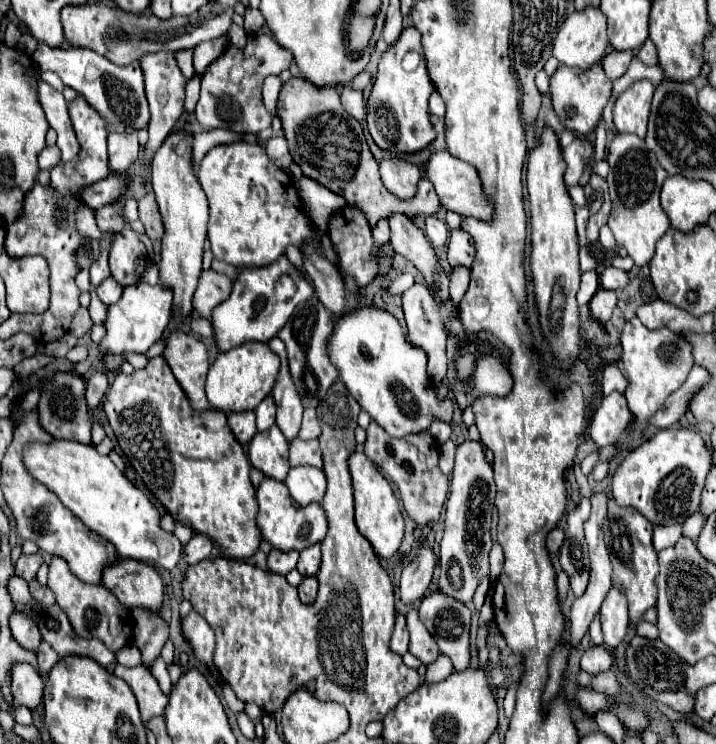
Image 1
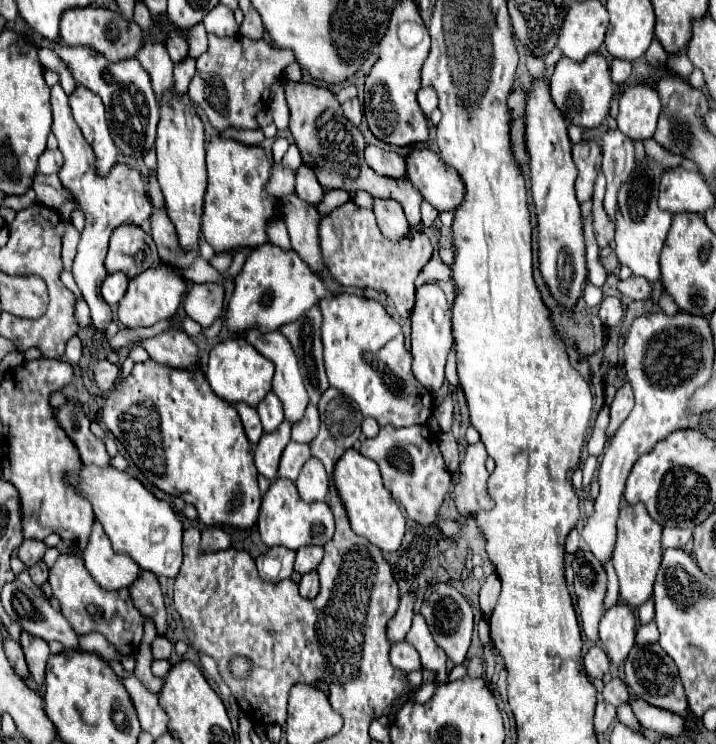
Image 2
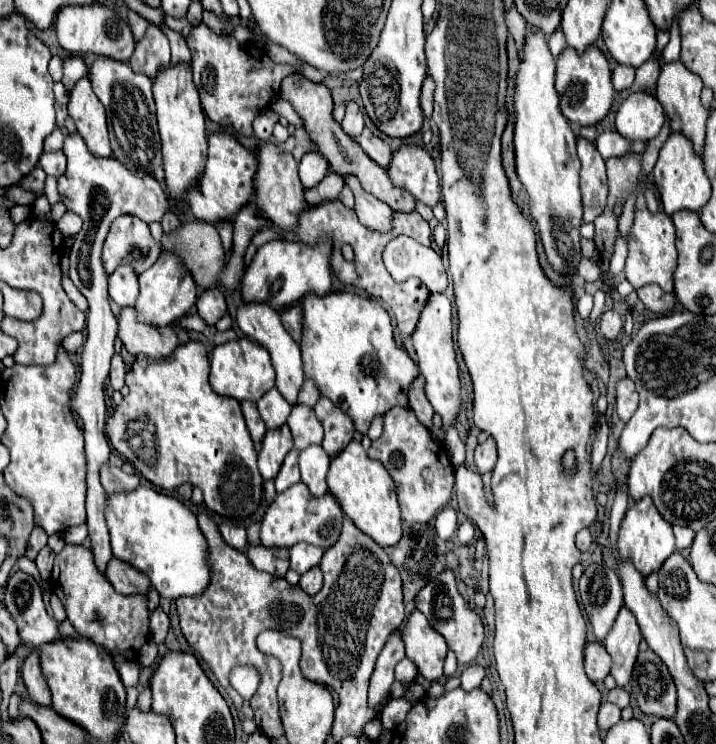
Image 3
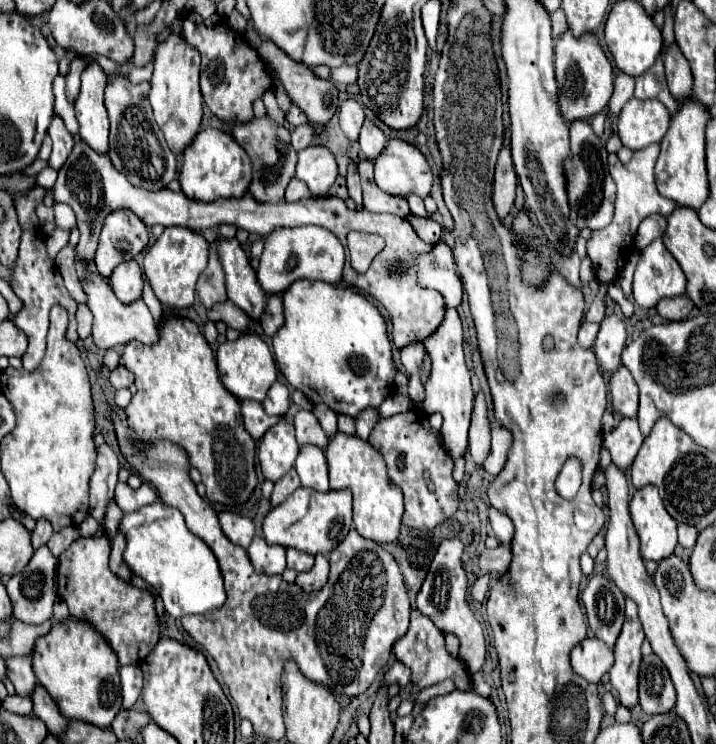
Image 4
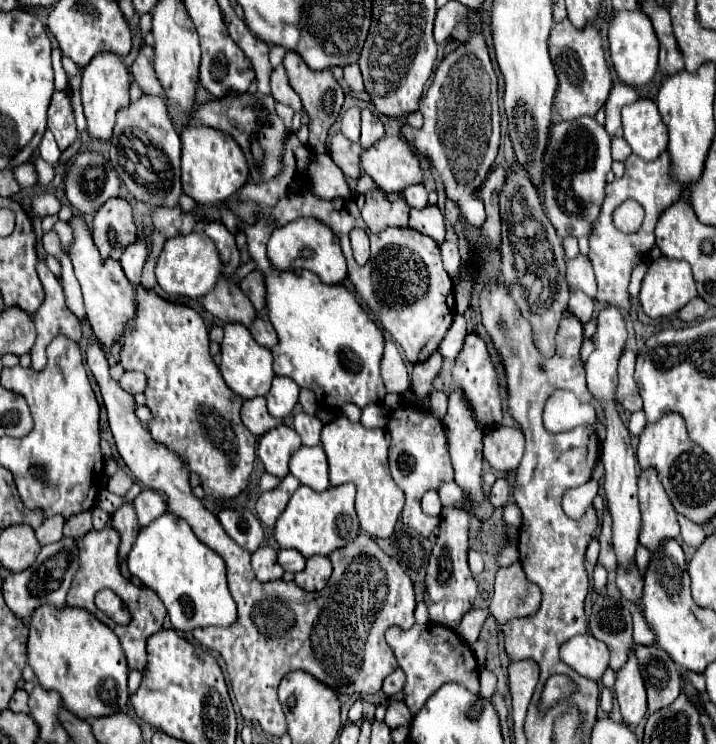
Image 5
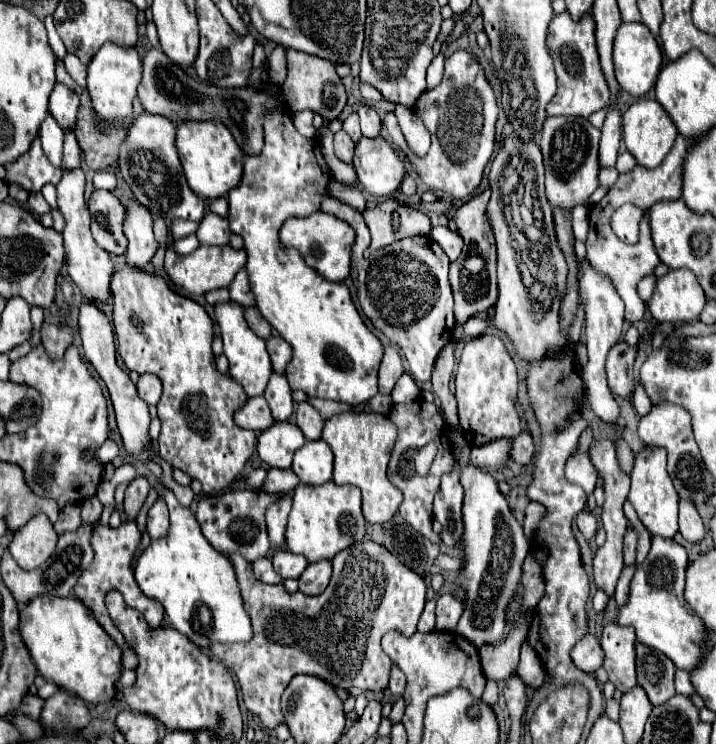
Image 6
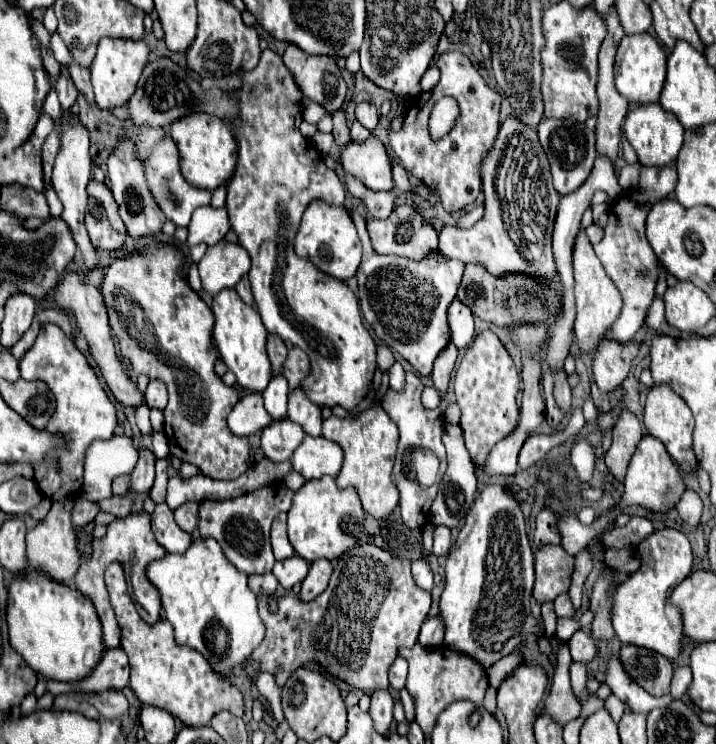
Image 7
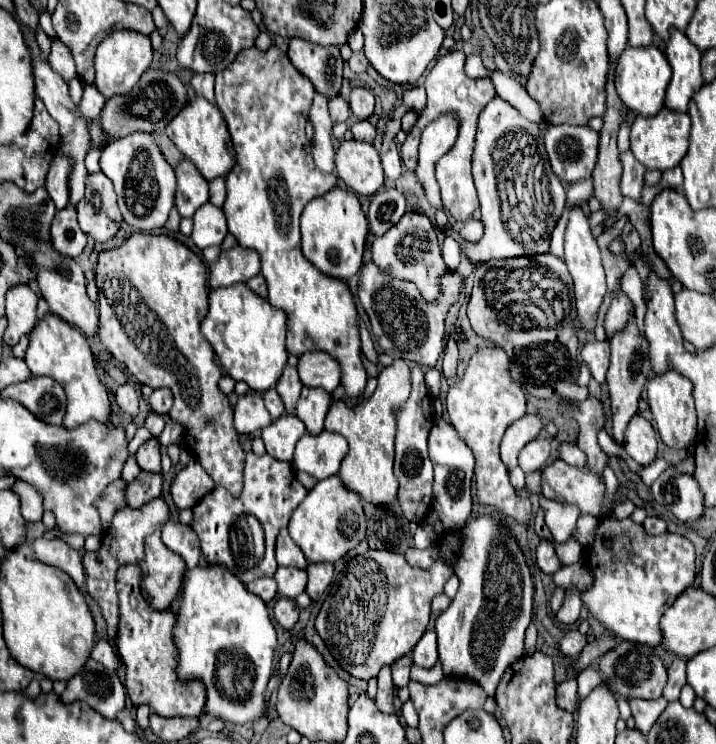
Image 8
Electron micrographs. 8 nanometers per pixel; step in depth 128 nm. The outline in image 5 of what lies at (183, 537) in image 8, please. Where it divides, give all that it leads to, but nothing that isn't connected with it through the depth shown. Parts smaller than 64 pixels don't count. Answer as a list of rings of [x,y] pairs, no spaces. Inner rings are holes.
[[[144,488],[134,500],[132,500],[134,512],[138,516],[138,524],[150,524],[150,520],[154,520],[156,516],[160,516],[162,512],[166,512],[164,508],[164,498],[156,492],[156,490],[148,490]]]

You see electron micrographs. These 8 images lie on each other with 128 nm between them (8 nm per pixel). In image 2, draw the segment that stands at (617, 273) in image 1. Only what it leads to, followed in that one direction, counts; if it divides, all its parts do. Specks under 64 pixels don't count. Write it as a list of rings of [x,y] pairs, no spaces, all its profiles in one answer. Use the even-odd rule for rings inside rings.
[[[630,276],[628,280],[618,280],[616,288],[622,296],[626,296],[630,300],[646,300],[646,298],[650,298],[650,292],[652,292],[648,280],[638,278],[638,276]]]

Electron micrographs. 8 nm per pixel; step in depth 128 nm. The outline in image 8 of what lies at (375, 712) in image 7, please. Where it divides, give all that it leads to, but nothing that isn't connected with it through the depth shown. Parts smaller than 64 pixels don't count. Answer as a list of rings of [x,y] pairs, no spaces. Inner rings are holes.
[[[382,668],[378,674],[378,692],[376,692],[376,706],[384,714],[394,714],[396,708],[392,704],[394,700],[394,684],[390,668]]]

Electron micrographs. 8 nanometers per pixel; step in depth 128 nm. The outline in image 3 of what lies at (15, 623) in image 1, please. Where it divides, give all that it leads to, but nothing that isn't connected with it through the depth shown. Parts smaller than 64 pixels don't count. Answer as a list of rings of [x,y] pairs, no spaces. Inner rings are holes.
[[[32,650],[22,666],[22,678],[24,678],[24,684],[26,684],[26,690],[28,694],[32,696],[32,700],[36,700],[38,704],[44,704],[44,706],[50,706],[50,690],[48,690],[48,684],[40,672],[40,656],[38,656],[38,650]]]

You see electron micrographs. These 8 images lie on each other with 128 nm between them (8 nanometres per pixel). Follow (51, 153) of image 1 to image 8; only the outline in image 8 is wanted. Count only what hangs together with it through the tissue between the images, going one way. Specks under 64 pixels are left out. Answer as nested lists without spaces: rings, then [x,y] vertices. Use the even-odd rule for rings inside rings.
[[[60,40],[52,42],[50,66],[54,68],[54,72],[58,72],[64,78],[64,82],[70,82],[70,80],[74,80],[78,76],[72,54],[68,52],[68,48],[64,48],[64,44],[60,44]]]

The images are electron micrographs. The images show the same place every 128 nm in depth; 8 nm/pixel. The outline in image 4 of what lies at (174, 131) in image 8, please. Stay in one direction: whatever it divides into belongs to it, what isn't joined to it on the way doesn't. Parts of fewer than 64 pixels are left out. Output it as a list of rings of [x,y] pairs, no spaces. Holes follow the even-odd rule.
[[[216,128],[200,130],[192,146],[184,152],[184,162],[180,168],[182,192],[198,202],[214,202],[218,198],[242,198],[250,186],[252,162],[244,148],[234,140],[232,134]]]

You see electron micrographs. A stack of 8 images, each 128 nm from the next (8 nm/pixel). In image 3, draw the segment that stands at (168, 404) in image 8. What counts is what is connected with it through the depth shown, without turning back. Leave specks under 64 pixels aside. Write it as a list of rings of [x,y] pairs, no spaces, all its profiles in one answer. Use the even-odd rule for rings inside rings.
[[[114,356],[112,358],[112,368],[110,368],[110,386],[112,390],[120,390],[124,386],[124,360],[122,356]]]

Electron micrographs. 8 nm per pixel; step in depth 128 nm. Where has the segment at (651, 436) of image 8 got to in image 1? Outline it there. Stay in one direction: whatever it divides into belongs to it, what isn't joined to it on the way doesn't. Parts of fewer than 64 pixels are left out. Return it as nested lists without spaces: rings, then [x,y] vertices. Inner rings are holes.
[[[608,500],[608,514],[602,524],[604,542],[612,558],[612,582],[626,592],[630,604],[630,626],[638,626],[644,612],[652,608],[658,600],[656,576],[658,576],[658,558],[652,546],[652,524],[634,508],[618,506],[614,500]]]

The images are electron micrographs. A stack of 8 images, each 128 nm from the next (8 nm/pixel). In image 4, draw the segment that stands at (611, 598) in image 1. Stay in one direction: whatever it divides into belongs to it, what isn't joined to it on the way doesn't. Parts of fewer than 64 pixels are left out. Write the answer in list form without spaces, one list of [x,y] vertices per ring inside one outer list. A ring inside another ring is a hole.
[[[626,598],[626,620],[622,632],[614,644],[616,662],[610,668],[610,682],[618,692],[622,706],[632,708],[638,704],[638,668],[640,668],[640,646],[644,642],[644,630],[636,616],[636,604]]]

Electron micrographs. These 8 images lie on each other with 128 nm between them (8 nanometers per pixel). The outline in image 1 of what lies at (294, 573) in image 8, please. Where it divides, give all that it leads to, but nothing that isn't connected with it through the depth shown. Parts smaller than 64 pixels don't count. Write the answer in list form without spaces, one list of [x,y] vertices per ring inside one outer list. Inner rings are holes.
[[[312,544],[310,548],[300,552],[300,560],[296,570],[306,578],[306,576],[316,576],[320,570],[320,544]]]

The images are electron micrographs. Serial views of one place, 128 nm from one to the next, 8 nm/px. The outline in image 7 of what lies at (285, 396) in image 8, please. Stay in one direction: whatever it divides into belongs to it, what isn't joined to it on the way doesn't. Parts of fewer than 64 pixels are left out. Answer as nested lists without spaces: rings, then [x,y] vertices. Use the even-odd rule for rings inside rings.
[[[268,332],[266,342],[268,342],[268,350],[266,350],[266,352],[268,352],[268,358],[270,358],[270,362],[272,362],[274,376],[278,376],[278,374],[280,374],[280,368],[282,368],[282,362],[286,360],[286,352],[288,352],[288,348],[286,348],[286,344],[282,342],[280,336],[270,334],[270,332]]]

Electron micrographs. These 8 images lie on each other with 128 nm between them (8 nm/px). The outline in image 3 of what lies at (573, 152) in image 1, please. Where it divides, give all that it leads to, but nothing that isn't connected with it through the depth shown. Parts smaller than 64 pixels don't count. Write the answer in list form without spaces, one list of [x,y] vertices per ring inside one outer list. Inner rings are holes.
[[[578,138],[578,158],[582,162],[580,192],[584,204],[584,222],[594,222],[606,206],[606,166],[596,146],[584,138]]]

